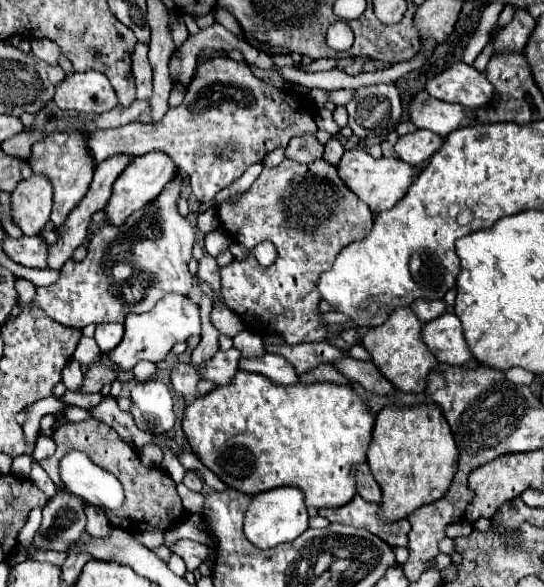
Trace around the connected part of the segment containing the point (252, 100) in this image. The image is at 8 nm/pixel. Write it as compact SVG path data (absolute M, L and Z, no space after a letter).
M216 56L198 66L192 82L188 84L184 102L176 108L170 108L158 124L130 122L114 130L112 128L96 130L88 138L88 146L94 154L96 164L116 154L128 154L136 158L148 152L164 152L176 162L176 166L180 166L186 172L194 196L198 198L198 202L204 204L210 202L214 194L218 194L220 190L228 188L234 180L238 180L248 166L262 162L264 156L276 148L286 148L290 138L304 136L304 134L316 136L318 126L314 122L314 116L316 116L316 106L310 102L308 96L294 90L288 92L284 88L276 88L272 84L258 80L250 72L246 62L234 62L228 56Z

